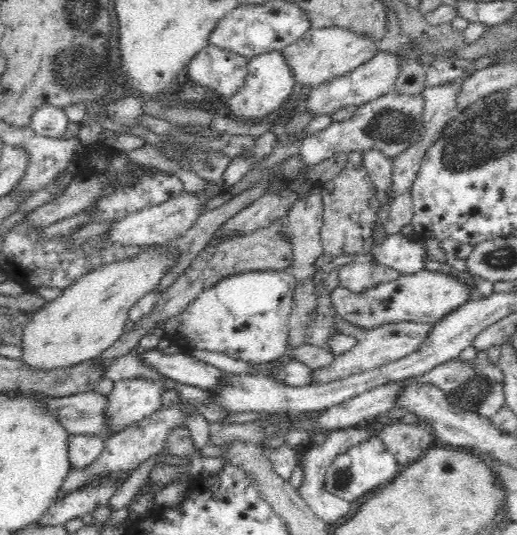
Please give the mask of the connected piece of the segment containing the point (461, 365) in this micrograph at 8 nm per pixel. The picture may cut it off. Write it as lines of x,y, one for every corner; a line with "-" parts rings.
450,359
442,365
434,367
430,371
423,373
418,378
413,378
415,383
425,383
426,385
435,385
447,394
457,392
464,383
477,377
474,370
474,364
479,361
466,362
462,360

